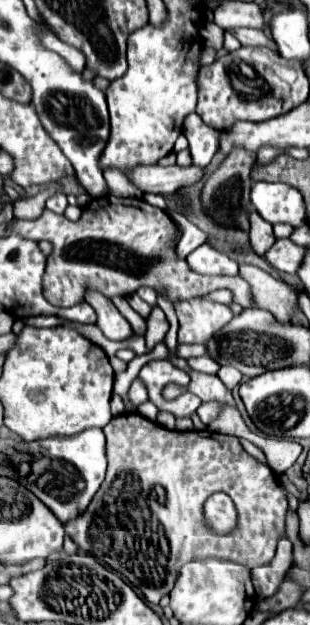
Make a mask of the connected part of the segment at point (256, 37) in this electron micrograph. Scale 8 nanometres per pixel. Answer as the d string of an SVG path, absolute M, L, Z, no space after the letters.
M238 28L238 30L234 30L234 34L236 34L236 38L242 42L242 46L252 46L252 48L264 46L264 48L270 48L274 54L280 54L280 52L278 52L278 46L274 44L274 40L268 38L268 36L266 36L264 32L260 32L260 30Z

